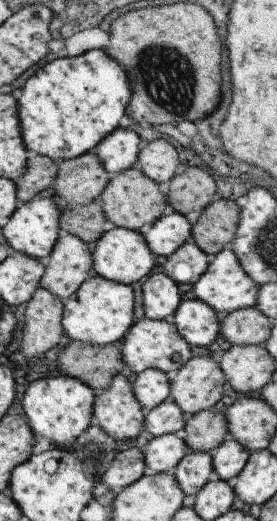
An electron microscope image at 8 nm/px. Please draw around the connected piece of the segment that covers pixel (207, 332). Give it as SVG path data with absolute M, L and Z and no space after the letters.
M192 296L182 300L170 321L189 345L208 347L220 337L221 319L215 309Z

